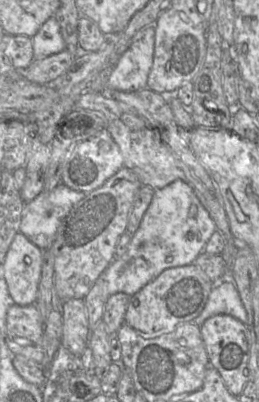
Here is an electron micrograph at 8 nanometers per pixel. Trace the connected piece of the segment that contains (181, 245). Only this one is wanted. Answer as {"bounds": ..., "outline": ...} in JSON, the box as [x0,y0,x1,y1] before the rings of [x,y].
{"bounds":[98,180,215,297],"outline":[[[176,180],[154,190],[151,203],[126,252],[121,258],[113,259],[98,277],[106,283],[107,297],[116,293],[132,297],[164,270],[192,264],[214,232],[215,227],[208,212],[187,183]]]}

